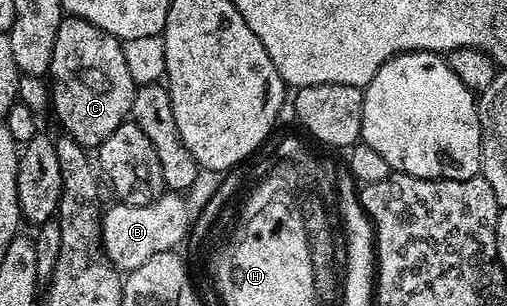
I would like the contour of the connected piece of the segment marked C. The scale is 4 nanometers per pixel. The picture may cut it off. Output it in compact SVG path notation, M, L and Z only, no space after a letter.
M75 17L61 18L58 37L54 37L54 53L50 61L51 110L56 110L56 119L61 123L63 134L81 143L85 149L99 149L102 141L118 129L131 116L132 102L137 84L130 77L130 69L126 69L124 45L115 35L98 29L98 25L90 25L90 21Z

